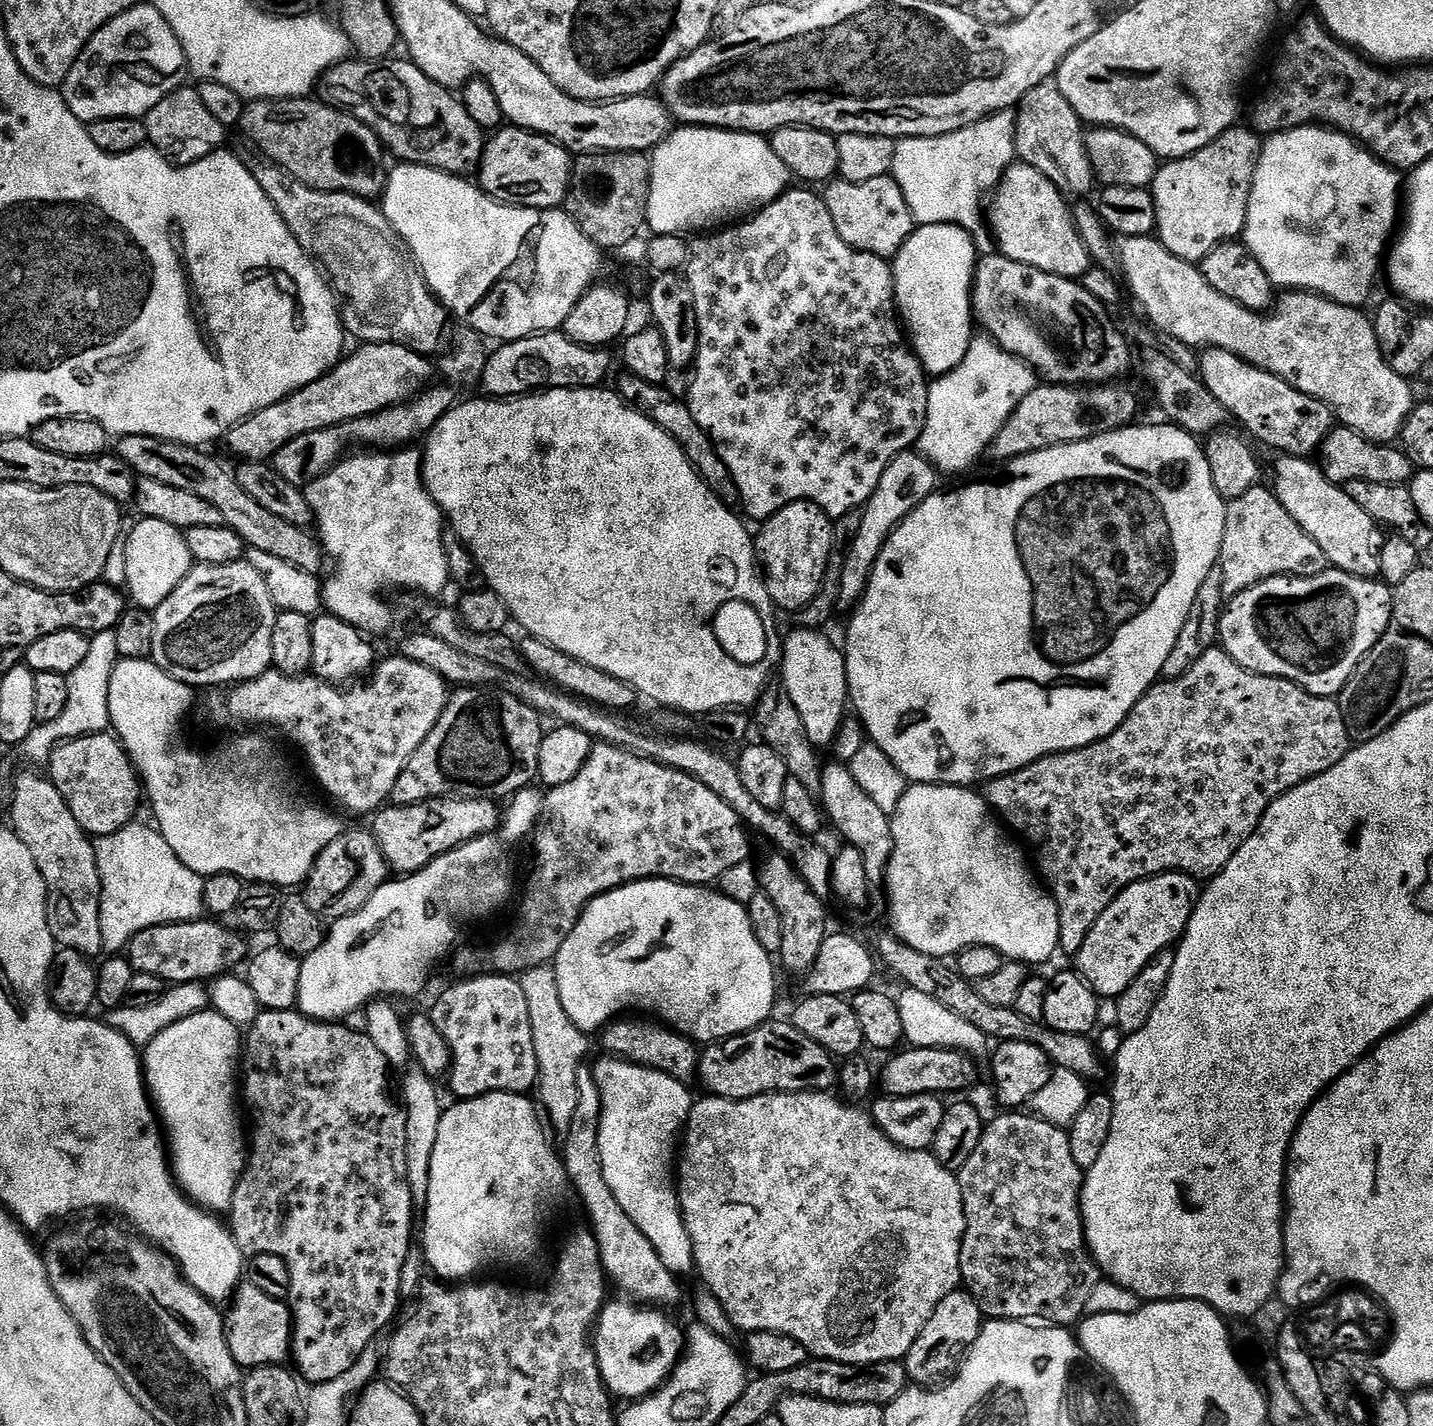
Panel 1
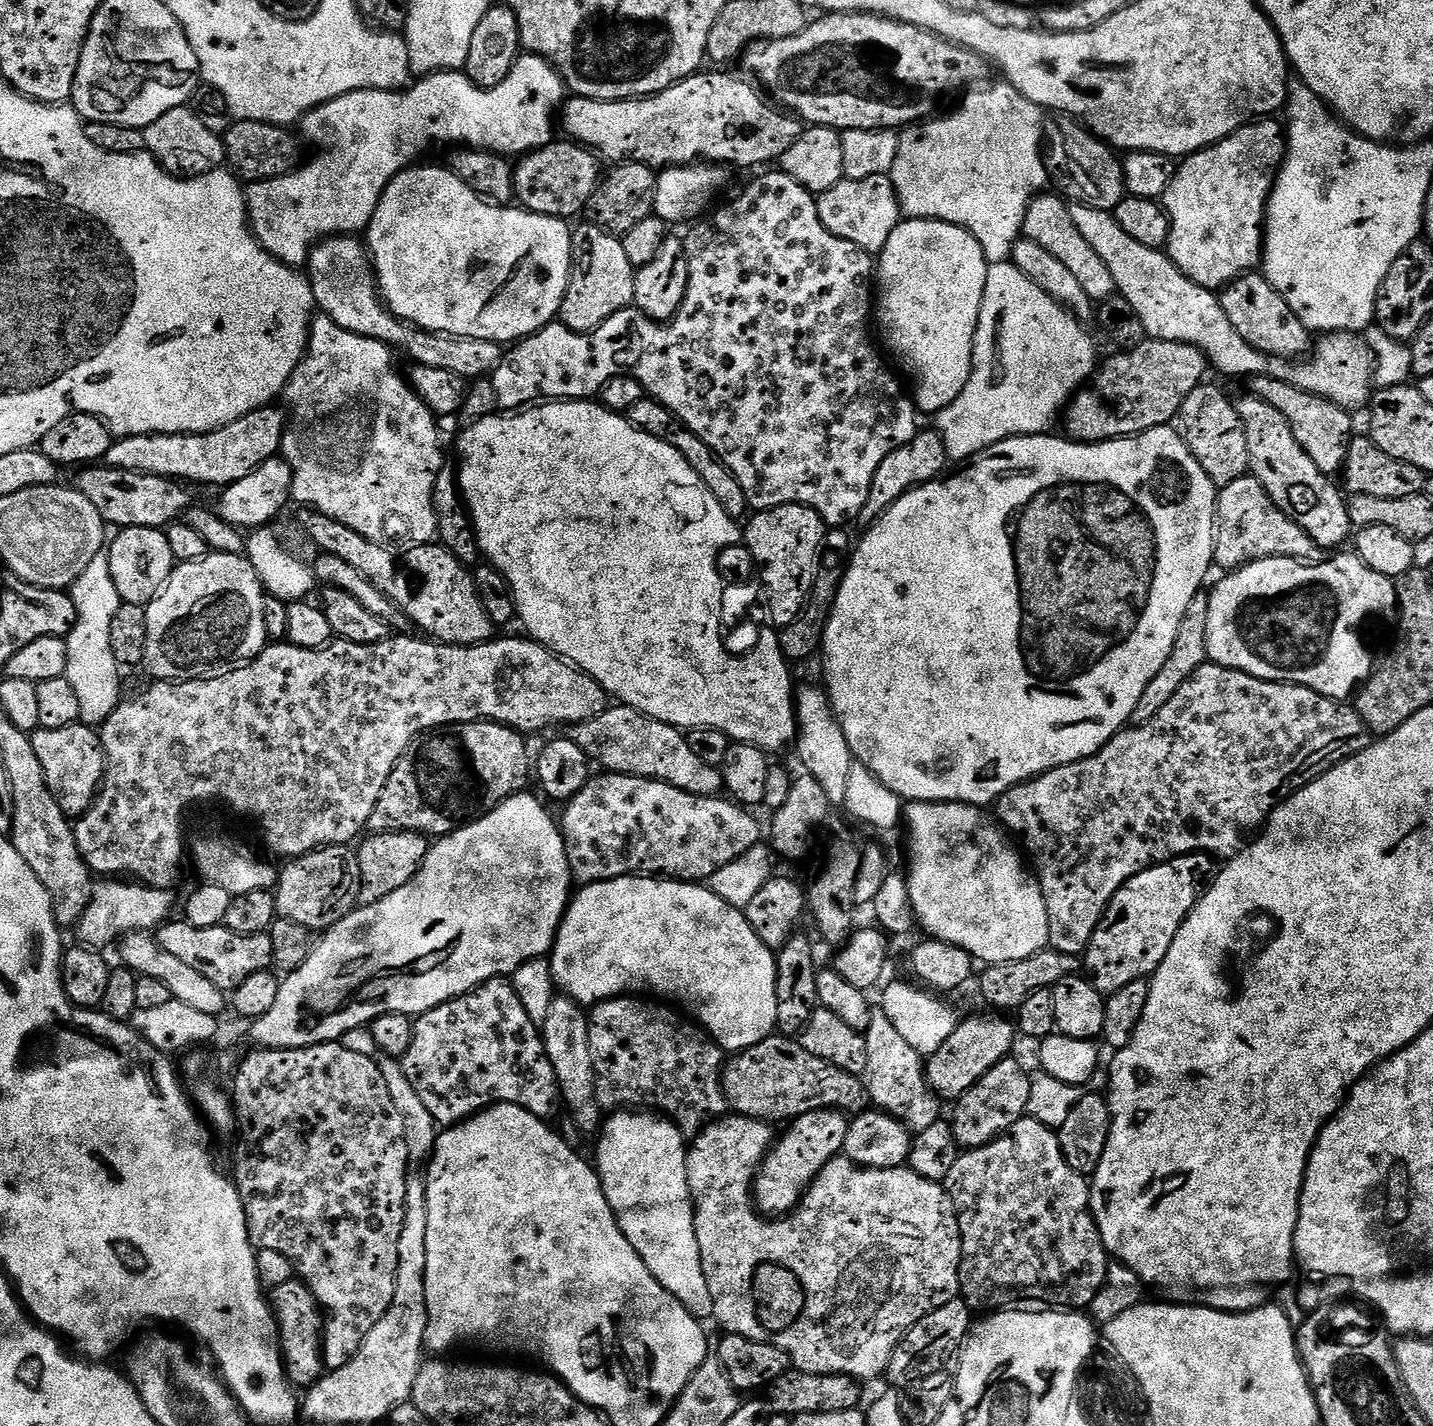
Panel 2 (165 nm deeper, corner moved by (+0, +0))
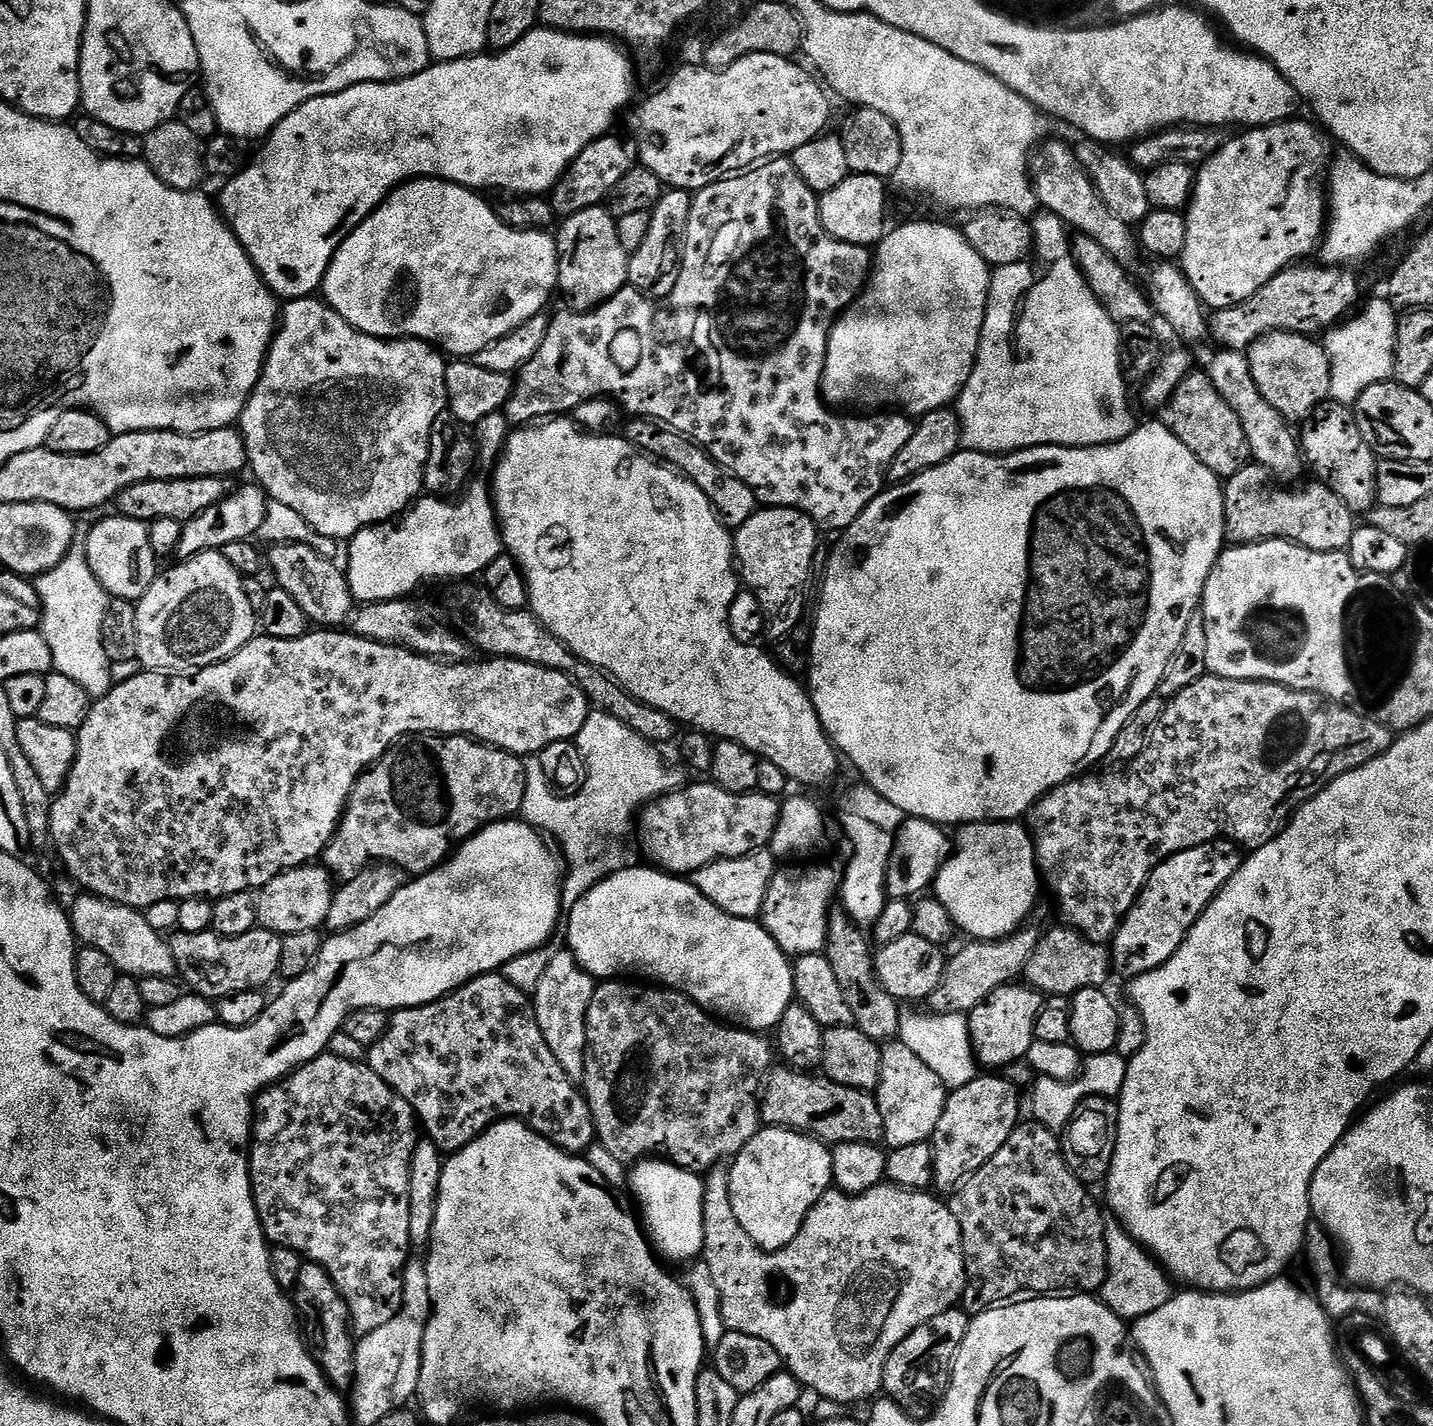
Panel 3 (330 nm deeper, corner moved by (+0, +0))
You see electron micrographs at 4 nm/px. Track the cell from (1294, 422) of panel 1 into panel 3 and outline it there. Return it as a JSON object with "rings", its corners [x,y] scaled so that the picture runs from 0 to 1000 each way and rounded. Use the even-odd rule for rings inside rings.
{"rings":[[[925,282],[916,289],[914,294],[909,295],[906,308],[911,326],[916,327],[919,337],[925,339],[945,360],[953,360],[961,356],[960,326],[962,320],[957,313],[950,307],[948,302],[946,290],[943,285],[930,282]]]}

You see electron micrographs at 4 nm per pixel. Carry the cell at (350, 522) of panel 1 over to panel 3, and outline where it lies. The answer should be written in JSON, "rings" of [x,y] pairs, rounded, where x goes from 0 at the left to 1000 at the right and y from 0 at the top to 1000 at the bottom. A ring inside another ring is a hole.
{"rings":[[[223,209],[200,211],[197,214],[194,227],[193,236],[187,244],[186,251],[184,252],[181,266],[177,271],[173,284],[170,285],[170,290],[166,295],[166,302],[173,313],[173,328],[179,333],[177,334],[178,339],[190,351],[197,352],[197,355],[202,355],[202,358],[211,360],[211,363],[214,363],[214,366],[222,374],[227,374],[235,380],[242,379],[250,375],[253,370],[276,365],[296,345],[296,327],[299,323],[300,304],[303,302],[303,296],[311,291],[313,285],[313,255],[311,250],[296,238],[265,238],[262,236],[250,233]]]}

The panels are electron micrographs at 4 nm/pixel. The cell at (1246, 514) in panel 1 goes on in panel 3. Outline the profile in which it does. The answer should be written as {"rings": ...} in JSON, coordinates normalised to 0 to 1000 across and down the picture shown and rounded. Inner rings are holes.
{"rings":[[[872,324],[864,332],[856,335],[853,340],[856,381],[862,383],[876,381],[879,379],[900,379],[901,381],[920,387],[939,386],[948,369],[947,363],[931,344],[920,338],[915,339],[901,345],[899,343],[901,342],[894,341],[891,335],[876,324]]]}

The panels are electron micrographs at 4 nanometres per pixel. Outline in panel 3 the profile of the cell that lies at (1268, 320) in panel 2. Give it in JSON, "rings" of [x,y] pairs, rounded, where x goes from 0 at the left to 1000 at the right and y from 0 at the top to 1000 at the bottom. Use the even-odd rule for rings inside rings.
{"rings":[[[887,233],[872,243],[870,249],[872,262],[875,262],[875,271],[878,271],[881,279],[883,279],[896,295],[911,295],[927,280],[928,251],[920,238],[905,233]]]}

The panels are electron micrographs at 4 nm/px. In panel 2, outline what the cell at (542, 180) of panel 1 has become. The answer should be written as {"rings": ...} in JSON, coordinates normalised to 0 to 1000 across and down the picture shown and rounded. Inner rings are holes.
{"rings":[[[386,100],[375,107],[362,110],[357,121],[362,145],[379,151],[400,153],[412,144],[413,137],[420,126],[419,113],[415,106],[408,104],[407,101],[396,100]]]}

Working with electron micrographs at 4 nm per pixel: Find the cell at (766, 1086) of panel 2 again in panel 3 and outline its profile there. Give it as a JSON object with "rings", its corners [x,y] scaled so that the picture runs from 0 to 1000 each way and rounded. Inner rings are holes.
{"rings":[[[549,748],[539,748],[530,770],[530,784],[540,791],[552,791],[569,797],[579,804],[612,802],[617,799],[615,781],[611,768],[593,762],[585,762],[572,753],[555,752]]]}

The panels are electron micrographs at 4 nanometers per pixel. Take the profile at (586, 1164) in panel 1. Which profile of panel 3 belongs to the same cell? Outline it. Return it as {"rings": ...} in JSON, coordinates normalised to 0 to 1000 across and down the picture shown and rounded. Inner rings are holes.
{"rings":[[[389,666],[387,672],[384,672],[384,677],[381,677],[373,696],[373,706],[378,728],[381,728],[384,739],[389,742],[389,748],[392,748],[392,750],[395,750],[401,759],[407,758],[408,756],[408,740],[410,733],[409,711],[413,698],[416,696],[416,691],[417,688],[403,675],[398,666]]]}

